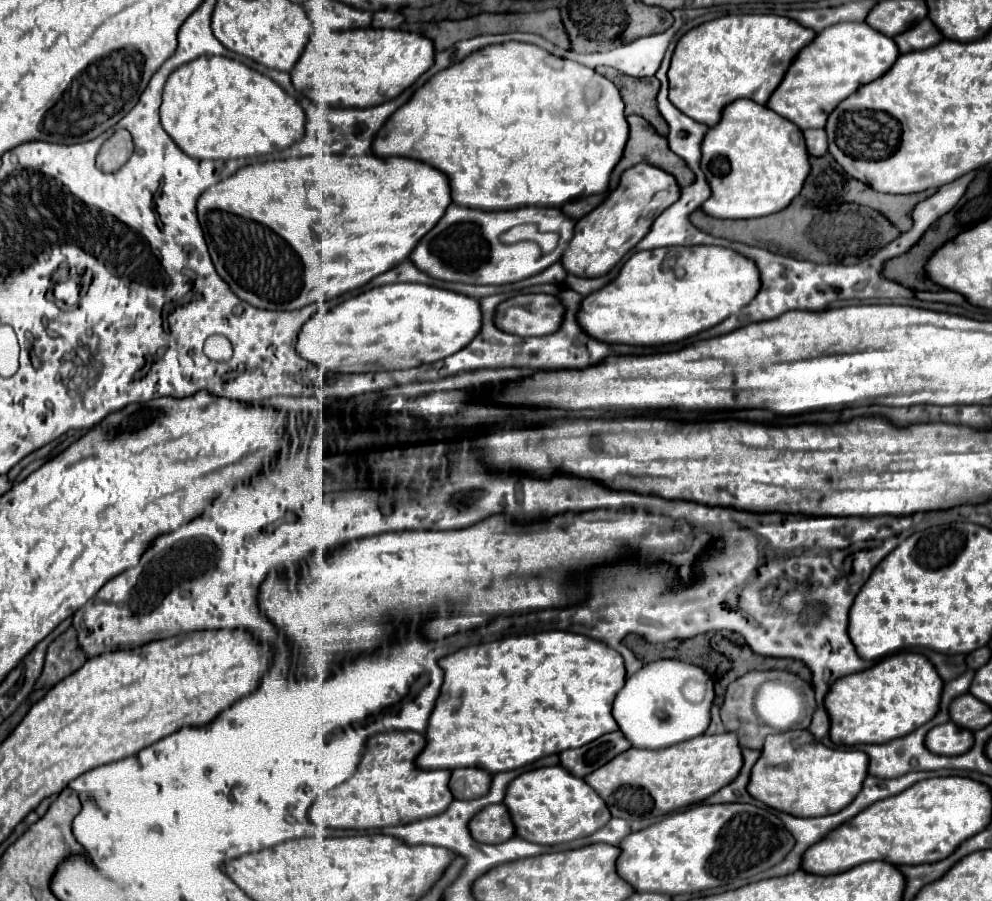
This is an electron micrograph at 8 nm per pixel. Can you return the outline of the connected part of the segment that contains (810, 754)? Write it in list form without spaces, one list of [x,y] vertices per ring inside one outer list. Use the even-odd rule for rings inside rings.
[[[786,731],[768,735],[762,755],[752,769],[748,793],[790,815],[830,815],[830,811],[842,811],[862,785],[852,785],[866,779],[866,753],[852,749],[832,749],[818,741],[806,741],[804,731]]]

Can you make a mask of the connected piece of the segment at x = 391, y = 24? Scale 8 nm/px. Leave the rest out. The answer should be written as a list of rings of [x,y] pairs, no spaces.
[[[378,11],[372,17],[372,27],[386,27],[386,29],[398,29],[404,21],[404,15],[400,11]]]

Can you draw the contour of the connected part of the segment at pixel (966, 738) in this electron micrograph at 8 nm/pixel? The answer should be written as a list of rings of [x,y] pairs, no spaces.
[[[948,721],[928,731],[926,747],[938,755],[962,755],[974,747],[974,733]]]

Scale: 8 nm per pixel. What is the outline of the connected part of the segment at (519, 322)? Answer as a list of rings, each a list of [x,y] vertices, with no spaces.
[[[516,295],[496,309],[496,325],[518,337],[538,337],[558,331],[564,319],[564,305],[556,295]]]

